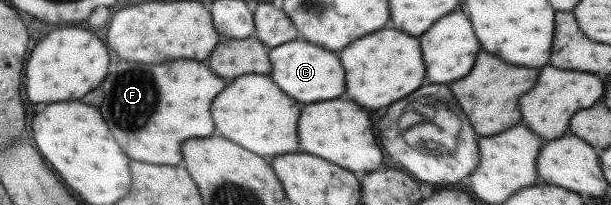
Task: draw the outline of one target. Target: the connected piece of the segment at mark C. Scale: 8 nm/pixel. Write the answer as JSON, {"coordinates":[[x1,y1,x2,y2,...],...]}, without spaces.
{"coordinates":[[294,39,290,43,282,43,280,47,274,47,268,52,270,65,272,65,272,81,292,99,300,103,314,103,314,101,326,101,336,99,344,89,344,69,338,61,338,55,332,51,326,51,318,45]]}

